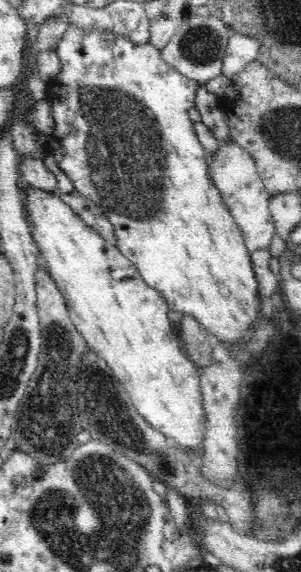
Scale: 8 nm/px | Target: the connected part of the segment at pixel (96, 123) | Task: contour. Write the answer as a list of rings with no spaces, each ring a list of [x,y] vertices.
[[[69,22],[68,28],[55,50],[60,57],[60,63],[62,63],[60,74],[55,76],[56,84],[62,88],[54,88],[52,90],[54,98],[48,98],[56,128],[51,137],[51,143],[46,146],[47,152],[51,153],[58,163],[60,171],[71,181],[71,189],[75,189],[82,193],[82,196],[89,198],[108,217],[118,238],[117,248],[138,267],[140,276],[146,281],[146,284],[150,288],[158,289],[162,297],[168,301],[170,310],[193,316],[208,334],[212,334],[215,341],[224,342],[224,344],[239,344],[242,349],[241,362],[243,362],[245,369],[246,365],[252,364],[256,360],[256,356],[264,354],[266,346],[270,346],[270,342],[278,336],[278,329],[274,323],[268,323],[266,316],[262,314],[260,297],[258,297],[258,279],[256,279],[256,273],[254,273],[252,266],[252,252],[248,251],[239,226],[226,208],[218,188],[212,181],[208,158],[194,131],[194,122],[188,114],[188,110],[195,107],[198,86],[204,84],[189,79],[166,64],[160,56],[160,49],[150,42],[141,45],[134,44],[114,32],[99,32],[94,28],[82,30],[71,22]]]

